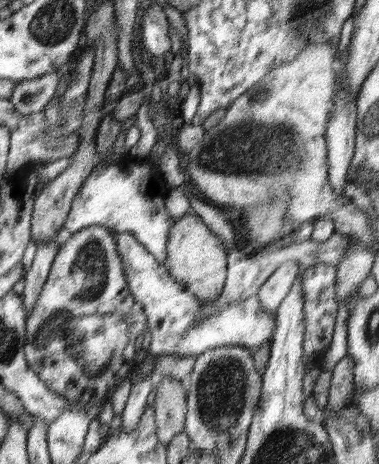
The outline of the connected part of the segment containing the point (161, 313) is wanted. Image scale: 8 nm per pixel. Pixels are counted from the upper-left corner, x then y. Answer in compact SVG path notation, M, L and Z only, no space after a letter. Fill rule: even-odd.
M128 231L115 232L115 239L118 242L119 257L122 258L123 265L126 267L127 281L130 283L131 295L136 302L140 302L145 318L146 327L150 327L152 342L147 349L147 353L152 355L180 354L183 357L188 355L199 355L206 350L210 350L216 346L247 346L251 351L255 352L264 343L271 341L275 329L275 313L264 310L259 303L257 295L252 295L243 301L238 300L227 304L224 308L217 308L213 314L209 316L201 316L202 311L207 311L215 307L215 300L207 300L197 298L185 291L184 286L175 281L170 276L169 270L165 264L160 264L153 254L147 251L147 248L140 244L140 241Z

